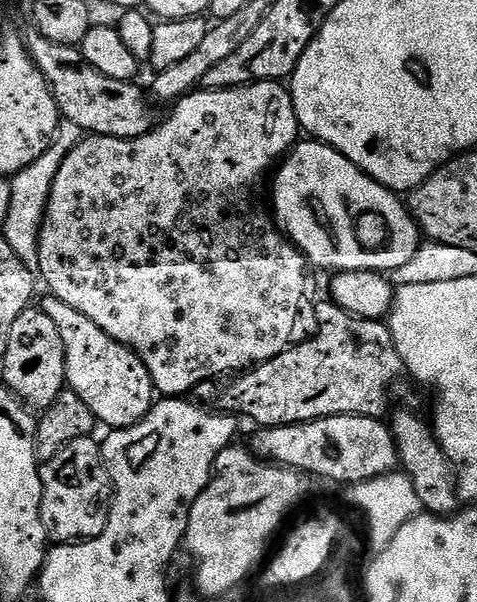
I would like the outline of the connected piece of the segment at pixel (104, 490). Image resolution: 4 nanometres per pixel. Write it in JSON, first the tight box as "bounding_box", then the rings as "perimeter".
{"bounding_box":[41,438,112,544],"perimeter":[[[97,438],[72,441],[52,461],[41,464],[42,520],[46,534],[55,544],[77,543],[100,537],[108,525],[112,484],[102,464],[102,449]]]}

